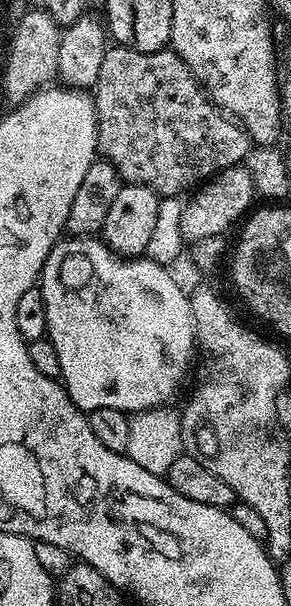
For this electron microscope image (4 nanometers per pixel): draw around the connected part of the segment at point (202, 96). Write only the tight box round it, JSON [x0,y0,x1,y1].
[91,46,251,197]

